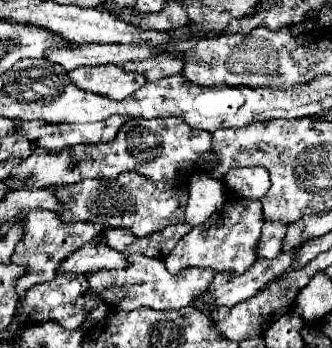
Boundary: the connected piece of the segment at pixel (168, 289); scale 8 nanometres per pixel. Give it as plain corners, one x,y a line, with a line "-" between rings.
133,254
129,256
127,268
99,270
89,274
89,290
99,292
105,298
107,306
115,310
135,310
139,306
147,306
153,310
181,310
209,288
213,276
215,270
209,268
187,268
187,270
179,270
177,274
171,274
165,268
163,260
149,258
143,254

